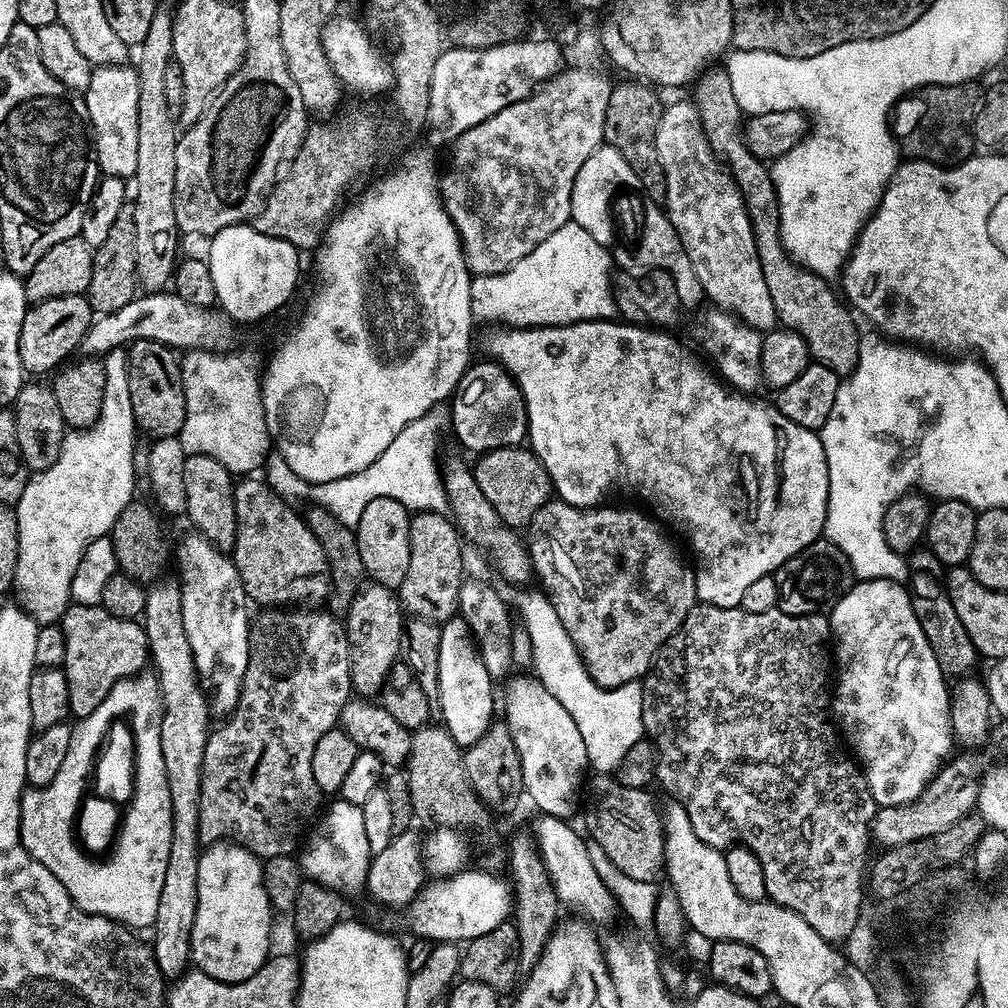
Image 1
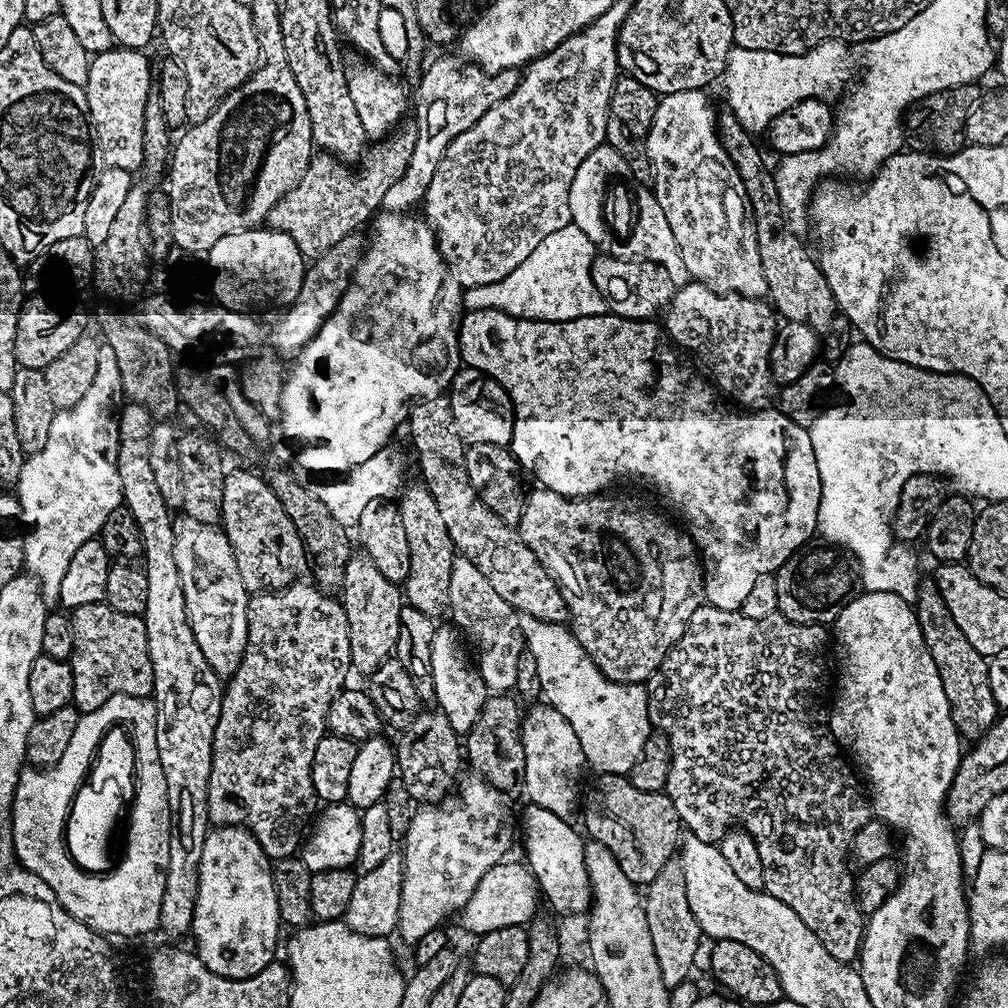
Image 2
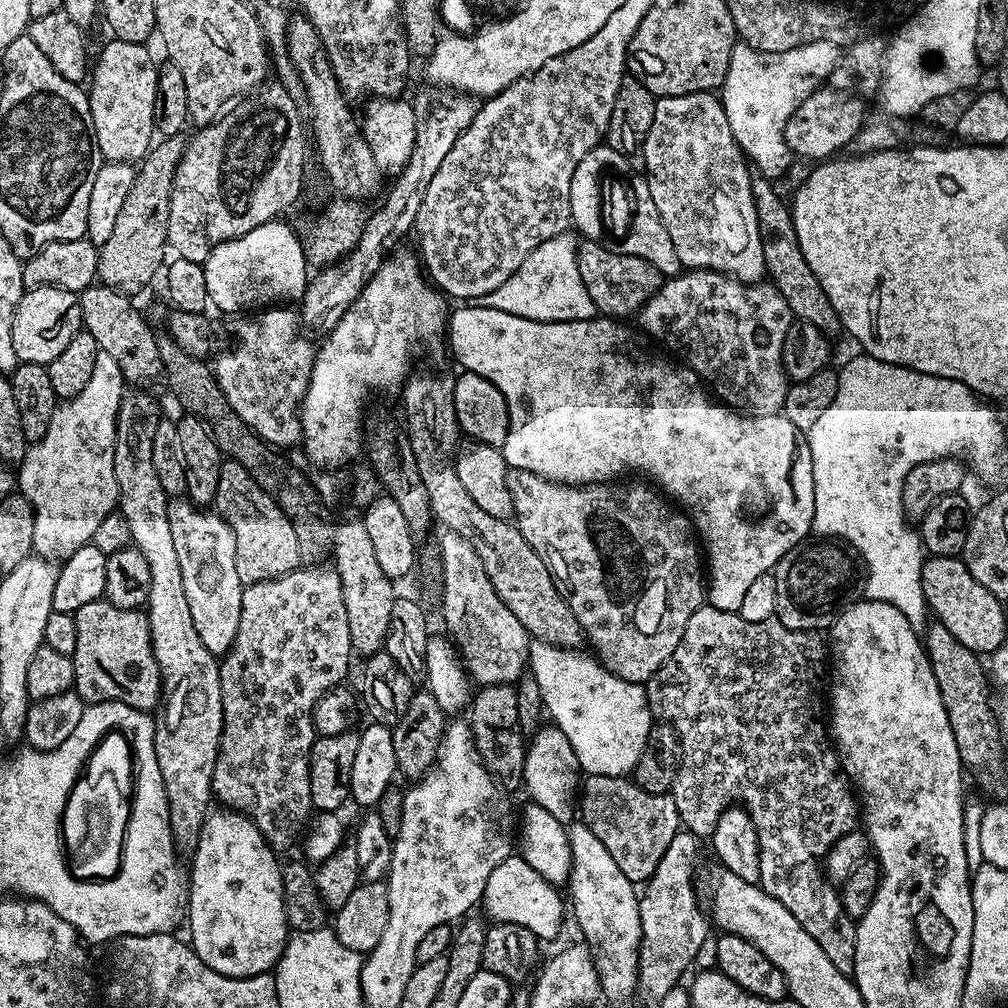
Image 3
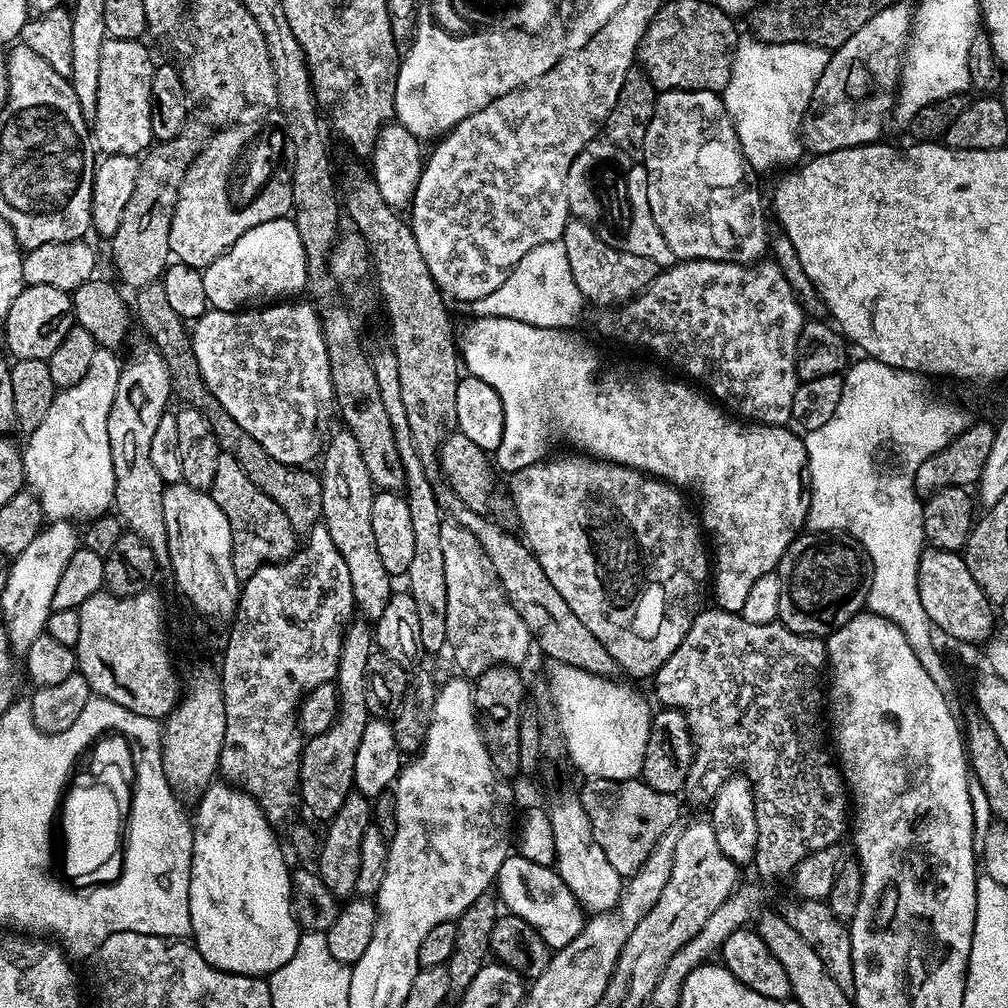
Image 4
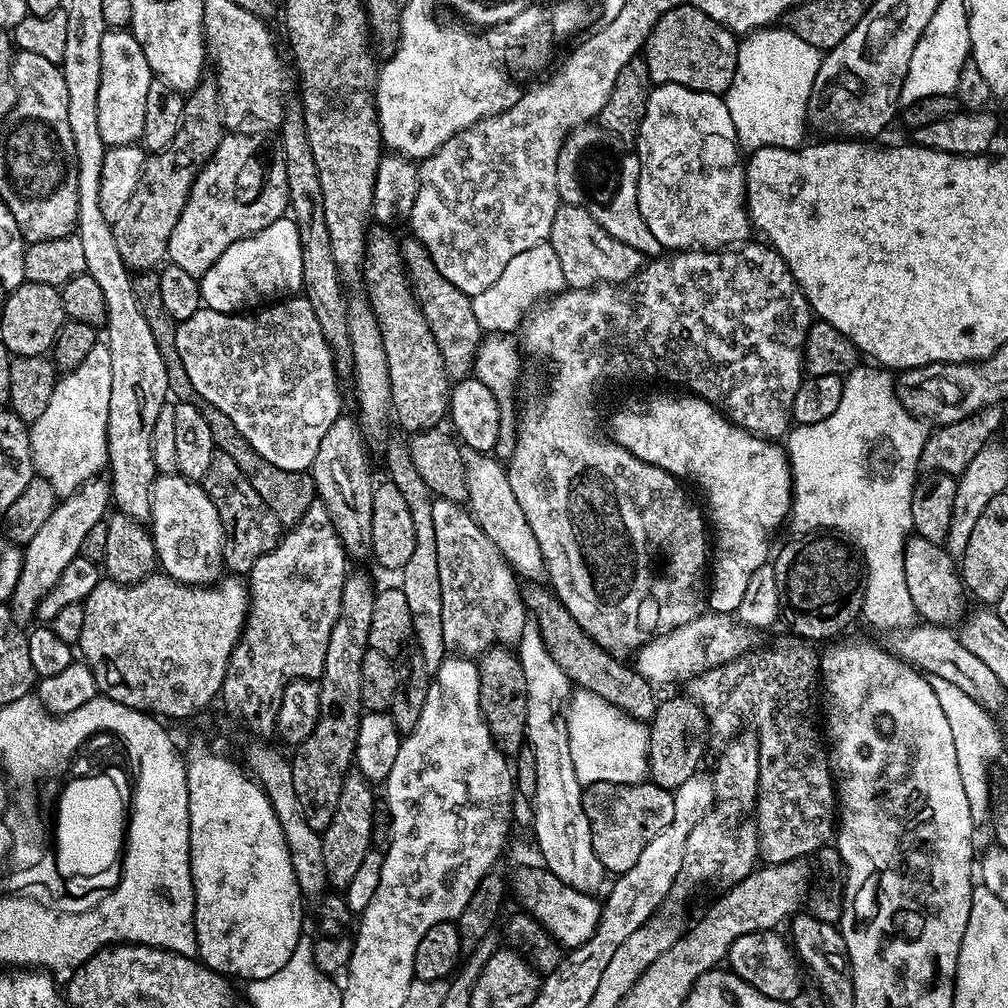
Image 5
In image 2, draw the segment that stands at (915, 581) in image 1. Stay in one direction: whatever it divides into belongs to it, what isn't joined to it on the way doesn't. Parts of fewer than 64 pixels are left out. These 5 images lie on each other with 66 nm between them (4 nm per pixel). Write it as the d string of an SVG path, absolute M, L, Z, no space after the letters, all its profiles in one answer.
M921 583L916 590L914 607L924 648L930 650L930 658L934 660L934 666L938 666L938 678L942 678L942 690L946 690L946 702L950 706L954 726L965 741L975 742L985 736L998 719L998 705L990 690L988 660L978 654L978 650L970 646L966 634L958 630L958 624L950 618L935 583Z

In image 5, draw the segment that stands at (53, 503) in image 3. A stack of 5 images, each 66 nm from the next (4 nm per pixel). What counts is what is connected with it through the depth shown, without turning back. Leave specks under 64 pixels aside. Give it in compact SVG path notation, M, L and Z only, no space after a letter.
M98 342L82 358L78 367L65 371L52 391L50 406L28 429L32 447L32 467L55 490L57 497L77 495L87 480L99 477L108 463L108 415L110 414L110 350L107 343Z

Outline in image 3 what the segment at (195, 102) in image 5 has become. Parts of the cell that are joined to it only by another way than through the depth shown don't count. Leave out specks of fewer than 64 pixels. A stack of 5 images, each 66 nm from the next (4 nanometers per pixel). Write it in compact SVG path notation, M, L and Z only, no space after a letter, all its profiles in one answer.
M183 135L178 136L165 136L159 142L153 143L152 147L148 150L148 155L143 160L139 161L136 168L136 177L134 178L134 186L130 186L130 194L126 194L126 203L122 206L122 210L118 213L118 218L114 225L114 231L110 233L110 238L106 238L106 242L99 245L98 251L100 257L98 258L98 270L96 271L99 283L104 284L108 288L113 288L119 292L125 294L133 294L132 292L140 292L152 279L156 276L156 271L161 268L165 263L164 260L164 248L166 252L166 245L168 244L168 215L170 214L170 198L172 197L172 187L174 186L174 178L176 177L176 171L180 165L180 160L184 157L184 149L186 147L186 140Z

